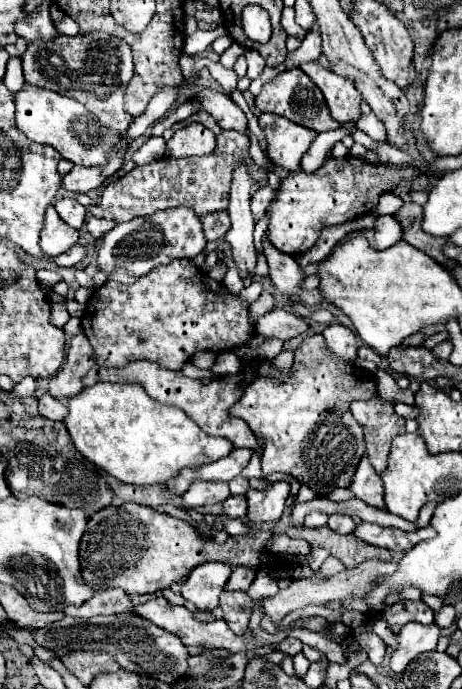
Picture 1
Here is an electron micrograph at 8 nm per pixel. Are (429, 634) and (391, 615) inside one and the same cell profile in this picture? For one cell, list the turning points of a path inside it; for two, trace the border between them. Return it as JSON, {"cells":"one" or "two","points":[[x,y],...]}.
{"cells":"two","points":[[396,634],[398,634],[400,632],[400,629],[404,625],[406,625],[406,623],[409,622],[418,622],[422,623],[422,625],[435,624]]}

